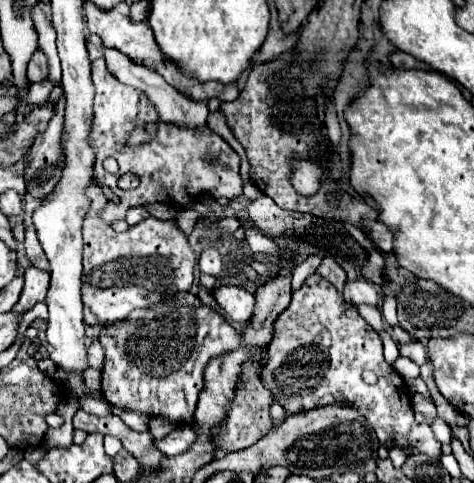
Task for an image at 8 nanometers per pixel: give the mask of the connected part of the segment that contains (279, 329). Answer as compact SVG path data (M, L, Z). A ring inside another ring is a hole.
M313 274L305 280L303 288L293 292L291 306L279 314L275 322L275 336L267 348L267 358L261 368L261 382L267 390L271 390L273 398L291 414L299 414L301 410L313 410L325 404L349 404L357 408L365 420L375 428L375 434L385 446L411 446L411 454L427 454L433 458L441 456L441 442L435 440L433 430L427 424L417 424L411 410L409 392L403 388L405 382L401 376L385 362L383 344L379 334L359 316L357 308L343 300L343 296L335 290L335 286L319 274ZM373 370L377 374L377 384L369 386L363 382L361 372Z

